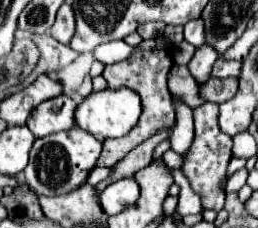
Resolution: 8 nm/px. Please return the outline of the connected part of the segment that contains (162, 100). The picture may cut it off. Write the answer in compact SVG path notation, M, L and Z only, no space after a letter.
M161 49L161 51L135 51L129 59L105 67L102 75L107 79L108 87L111 89L127 87L127 89L133 89L135 93L139 93L143 113L141 113L139 125L135 129L131 129L131 133L127 137L103 141L103 151L101 151L101 157L99 157L97 165L115 165L115 163L119 163L131 149L135 149L137 145L141 145L143 141L153 137L153 133L159 133L159 131L163 131L163 127L174 125L175 107L167 87L167 73L169 73L171 65L173 65L171 51Z

